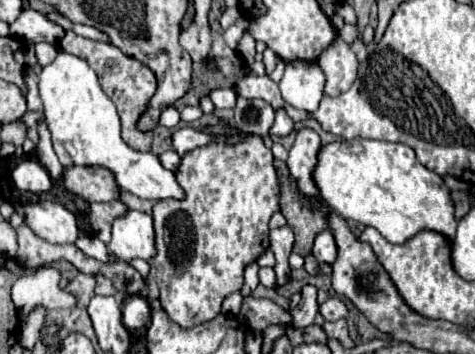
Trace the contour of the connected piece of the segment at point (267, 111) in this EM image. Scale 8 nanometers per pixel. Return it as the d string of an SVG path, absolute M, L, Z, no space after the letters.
M237 97L233 107L235 127L249 135L267 135L275 121L275 109L263 99L245 99Z

